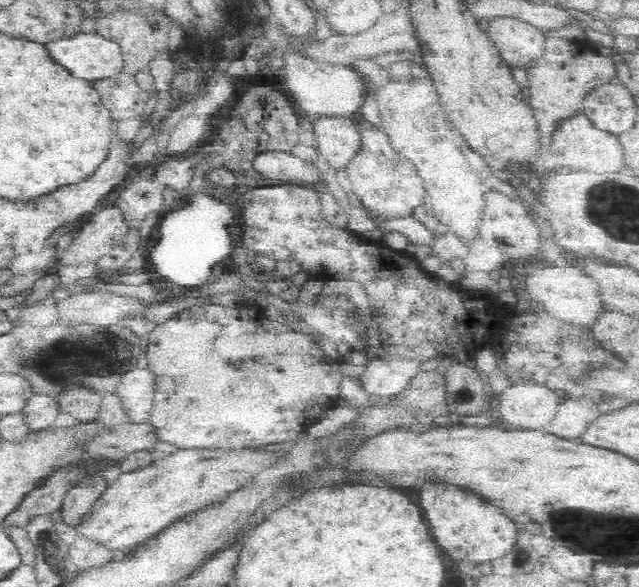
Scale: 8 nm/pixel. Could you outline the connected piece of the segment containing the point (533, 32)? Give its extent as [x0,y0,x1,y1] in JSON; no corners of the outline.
[485,16,548,78]

